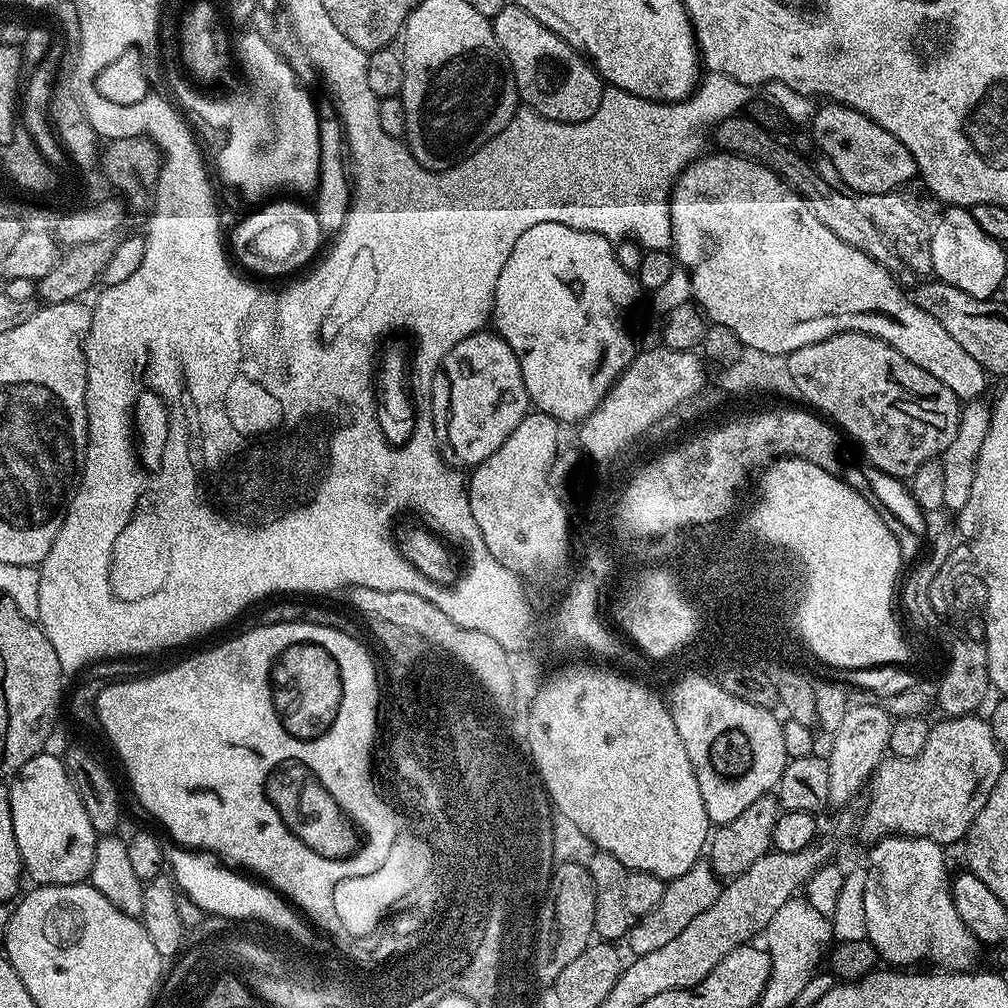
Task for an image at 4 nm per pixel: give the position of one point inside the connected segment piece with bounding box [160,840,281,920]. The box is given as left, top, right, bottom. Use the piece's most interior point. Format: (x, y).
(217, 892)

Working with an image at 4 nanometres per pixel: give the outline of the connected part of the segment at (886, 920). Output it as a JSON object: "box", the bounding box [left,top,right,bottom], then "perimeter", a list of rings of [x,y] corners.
{"box":[866,834,982,970],"perimeter":[[[893,834],[883,837],[871,845],[872,853],[866,856],[867,874],[866,930],[867,940],[876,947],[881,961],[889,960],[892,966],[939,966],[944,970],[968,970],[980,956],[982,944],[959,917],[952,897],[952,880],[948,874],[949,861],[945,849],[927,836],[901,836]]]}

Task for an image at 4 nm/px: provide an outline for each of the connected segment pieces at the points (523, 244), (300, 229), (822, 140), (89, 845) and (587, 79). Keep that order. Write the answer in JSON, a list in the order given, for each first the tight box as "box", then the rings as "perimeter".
[{"box":[494,222,638,425],"perimeter":[[[538,222],[538,226],[530,226],[518,242],[514,242],[514,250],[510,250],[510,258],[506,258],[506,266],[502,266],[502,274],[498,274],[498,286],[494,290],[494,317],[495,331],[514,350],[518,362],[522,366],[522,382],[528,391],[529,401],[539,411],[550,414],[561,425],[575,425],[585,420],[592,411],[604,400],[604,395],[612,389],[616,379],[624,373],[628,364],[638,351],[638,345],[632,341],[632,332],[628,329],[628,315],[636,304],[636,292],[638,293],[638,281],[633,273],[627,272],[618,262],[613,241],[607,240],[602,234],[594,234],[586,230],[574,230],[574,226],[562,226],[562,222]]]},{"box":[230,200,322,276],"perimeter":[[[280,200],[277,204],[272,203],[265,203],[250,211],[252,213],[244,222],[233,230],[235,240],[233,246],[232,244],[230,246],[231,255],[235,259],[236,256],[240,259],[241,269],[249,268],[260,276],[288,276],[296,271],[299,273],[317,259],[316,251],[319,250],[322,239],[318,218],[309,205],[307,208],[296,200]]]},{"box":[810,102,917,198],"perimeter":[[[835,102],[821,104],[810,119],[812,140],[824,151],[821,152],[823,159],[834,162],[834,170],[838,170],[840,183],[845,189],[856,194],[865,192],[865,197],[871,198],[917,179],[916,163],[910,150],[906,150],[906,146],[902,146],[902,142],[898,142],[890,130],[878,126],[878,122],[857,108]]]},{"box":[7,751,98,885],"perimeter":[[[51,751],[40,752],[26,766],[22,766],[11,777],[12,784],[7,785],[8,801],[14,838],[18,846],[20,863],[23,871],[37,885],[42,884],[83,884],[91,877],[94,866],[94,850],[98,833],[90,824],[82,798],[72,783],[72,778],[65,768],[65,761],[60,756],[51,756]]]},{"box":[491,2,605,124],"perimeter":[[[514,2],[505,3],[504,8],[491,17],[491,22],[494,38],[512,69],[512,77],[516,79],[519,99],[527,107],[533,108],[547,120],[557,120],[563,124],[582,122],[598,110],[598,102],[602,102],[605,90],[600,73],[581,53],[558,38],[554,30],[542,26],[534,14],[522,10]]]}]

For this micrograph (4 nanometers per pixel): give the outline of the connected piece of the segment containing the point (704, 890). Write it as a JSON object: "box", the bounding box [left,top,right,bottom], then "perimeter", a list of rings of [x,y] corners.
{"box":[626,862,722,957],"perimeter":[[[697,862],[678,878],[667,881],[664,885],[662,902],[650,910],[650,914],[639,917],[628,931],[626,945],[632,951],[633,957],[650,954],[650,950],[658,950],[658,946],[666,946],[677,934],[682,934],[693,918],[698,918],[702,910],[714,906],[722,887],[721,877],[716,875],[711,863]]]}

